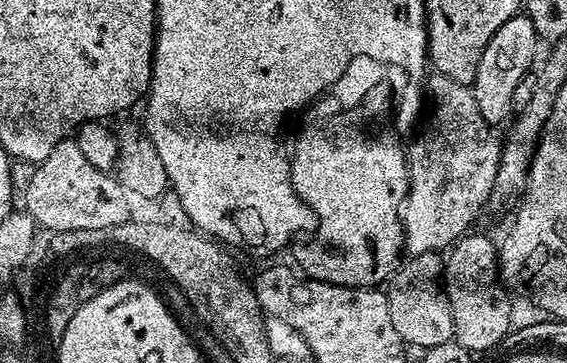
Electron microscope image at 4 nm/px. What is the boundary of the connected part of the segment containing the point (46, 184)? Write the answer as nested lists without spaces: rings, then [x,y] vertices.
[[[64,139],[56,143],[56,147],[48,151],[46,158],[37,162],[35,174],[25,189],[24,198],[26,198],[25,211],[30,214],[38,227],[43,230],[46,228],[46,231],[50,233],[80,231],[81,229],[113,230],[118,225],[124,224],[131,216],[129,205],[131,202],[117,176],[111,175],[107,170],[92,167],[92,163],[88,163],[88,158],[80,152],[78,142],[74,139]]]

